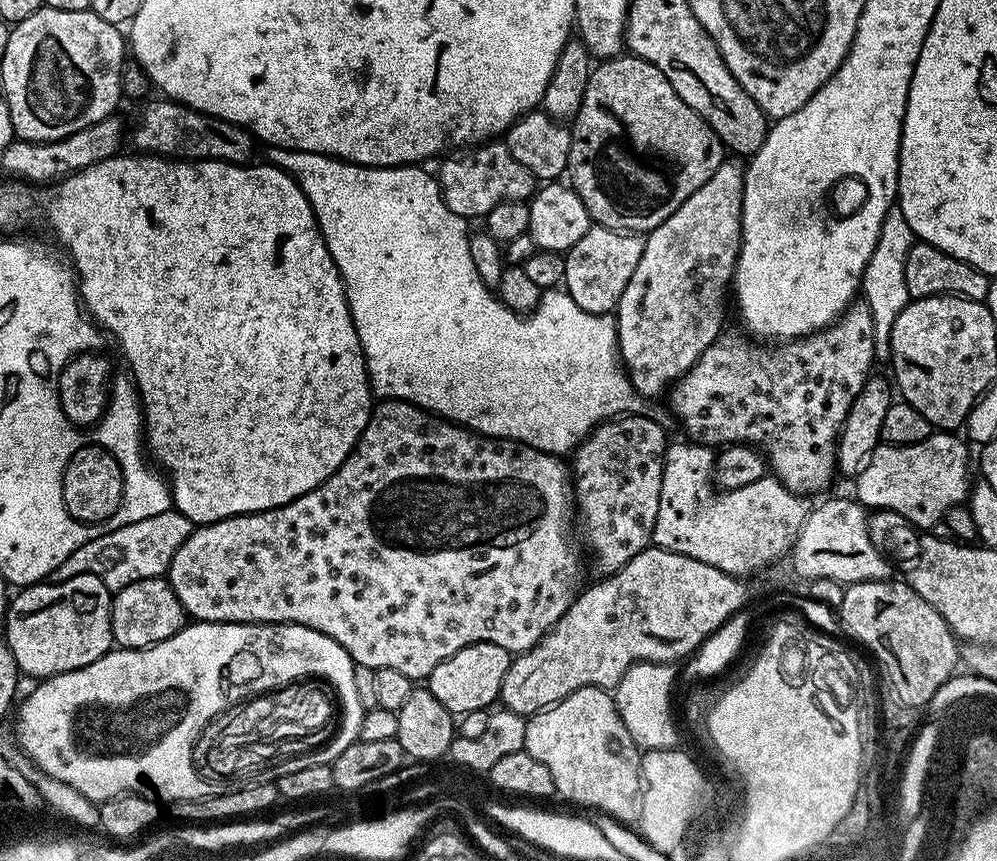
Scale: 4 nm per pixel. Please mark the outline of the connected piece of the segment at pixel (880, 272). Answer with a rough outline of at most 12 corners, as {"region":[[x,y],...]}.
{"region":[[893,206],[866,262],[862,300],[874,350],[891,361],[890,330],[906,310],[914,237]]}

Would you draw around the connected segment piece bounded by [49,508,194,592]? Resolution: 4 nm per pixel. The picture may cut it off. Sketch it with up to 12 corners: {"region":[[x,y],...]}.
{"region":[[175,508],[74,550],[49,581],[163,577],[194,531]]}

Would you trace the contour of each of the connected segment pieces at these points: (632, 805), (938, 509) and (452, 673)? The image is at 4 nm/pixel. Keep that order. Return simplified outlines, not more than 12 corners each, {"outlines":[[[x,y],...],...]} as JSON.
{"outlines":[[[611,691],[527,717],[559,795],[637,819],[642,752]],[[948,430],[879,443],[854,477],[865,509],[920,530],[967,501],[969,445]],[[471,644],[426,686],[454,714],[488,710],[513,657]]]}

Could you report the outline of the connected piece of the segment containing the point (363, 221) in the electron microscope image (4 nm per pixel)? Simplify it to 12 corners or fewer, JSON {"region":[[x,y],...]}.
{"region":[[267,149],[377,397],[571,453],[627,416],[617,321],[510,310],[420,166]]}

